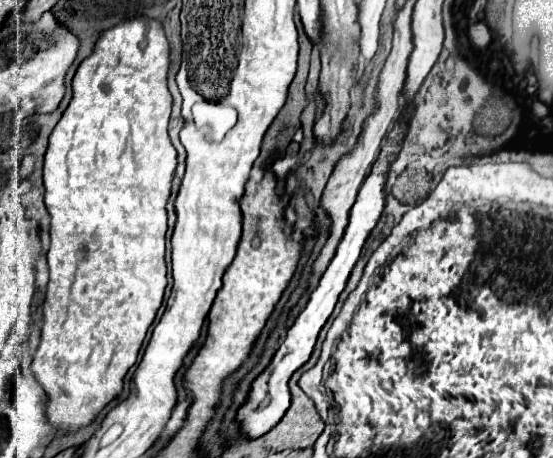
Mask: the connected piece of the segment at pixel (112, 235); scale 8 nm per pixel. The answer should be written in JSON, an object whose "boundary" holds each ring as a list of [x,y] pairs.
{"boundary":[[[129,18],[127,22],[119,22],[119,26],[113,26],[111,30],[105,30],[99,34],[99,42],[93,46],[93,54],[87,56],[73,76],[71,88],[73,98],[63,112],[61,120],[57,122],[55,130],[49,136],[49,148],[45,154],[45,204],[51,212],[51,248],[47,254],[49,262],[49,284],[47,284],[47,298],[43,304],[43,316],[45,324],[41,330],[41,344],[35,352],[31,370],[37,378],[37,382],[43,386],[43,390],[49,396],[47,402],[47,416],[53,426],[57,426],[61,432],[75,432],[87,424],[99,414],[103,406],[107,406],[113,398],[119,396],[123,390],[123,378],[127,370],[135,364],[137,352],[145,340],[145,334],[149,326],[155,320],[155,314],[163,302],[163,294],[167,288],[167,264],[165,264],[165,234],[167,234],[167,200],[171,196],[171,182],[177,166],[177,150],[171,144],[167,126],[169,126],[169,114],[171,114],[171,92],[167,88],[167,72],[171,62],[171,50],[167,36],[163,34],[163,26],[155,22],[153,18]]]}

